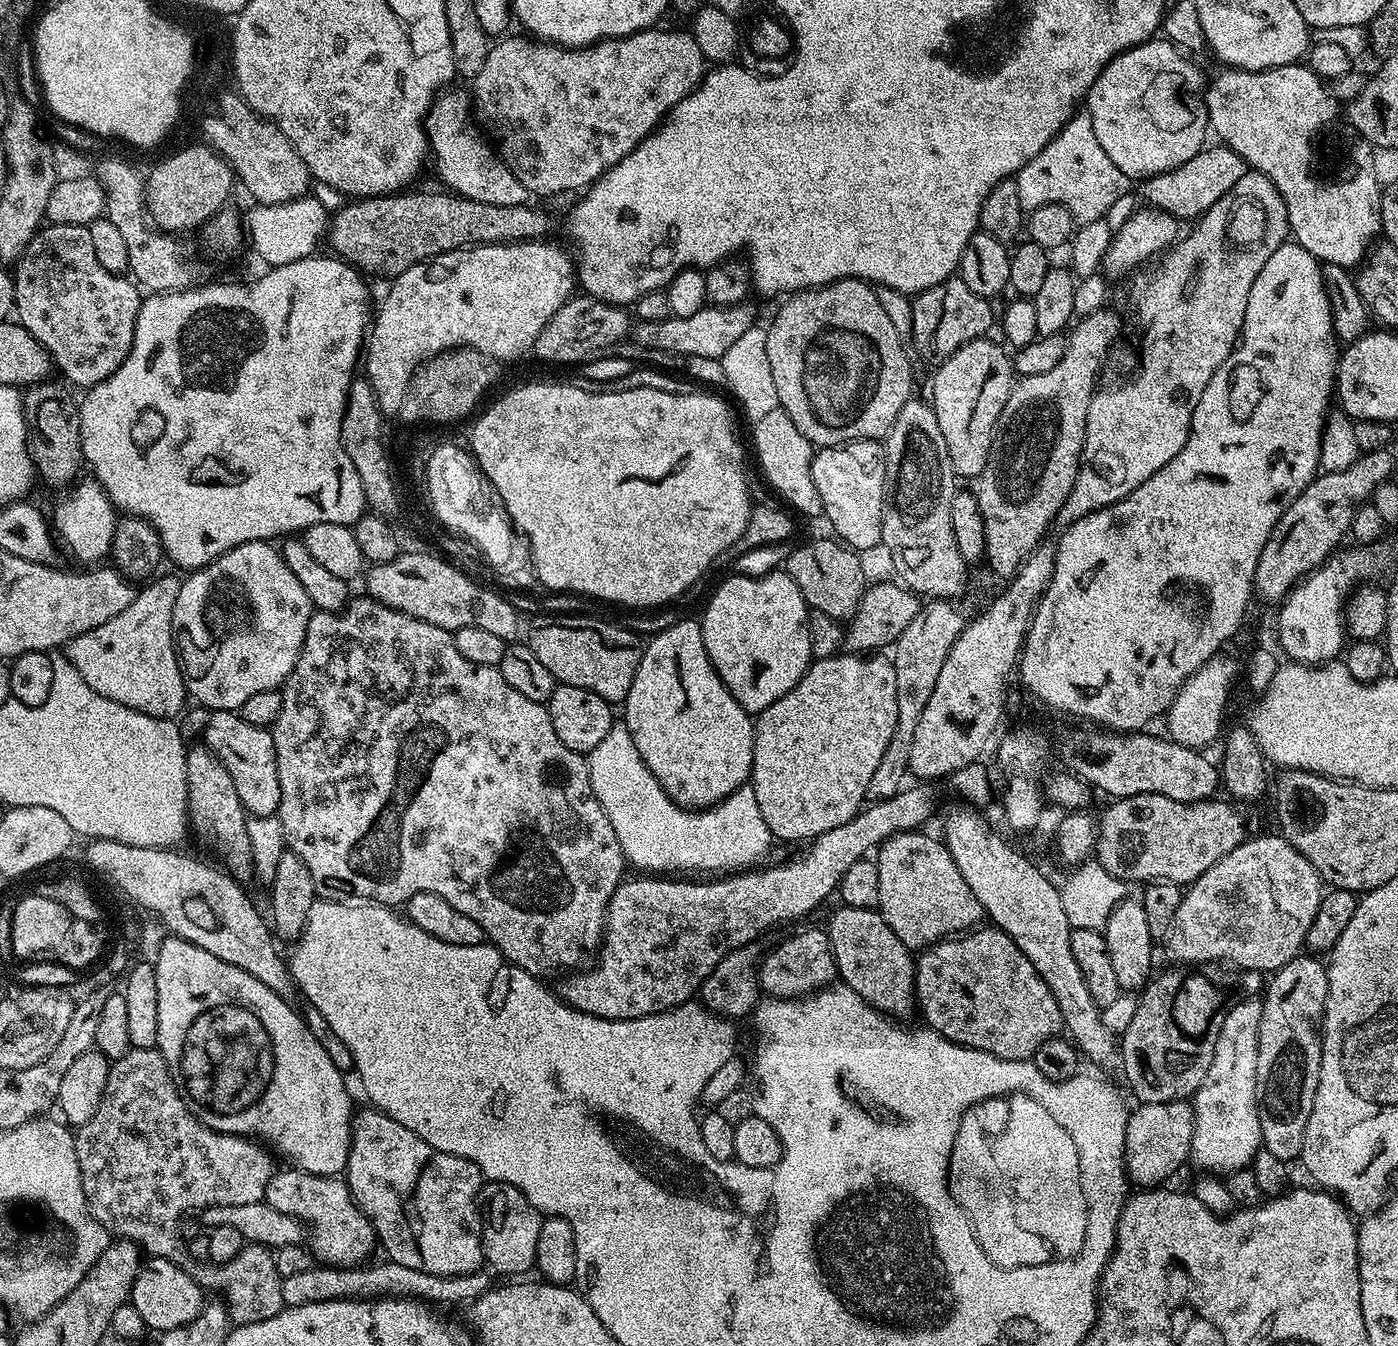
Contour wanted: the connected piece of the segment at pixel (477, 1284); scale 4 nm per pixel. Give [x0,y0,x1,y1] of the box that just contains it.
[282,1260,493,1307]

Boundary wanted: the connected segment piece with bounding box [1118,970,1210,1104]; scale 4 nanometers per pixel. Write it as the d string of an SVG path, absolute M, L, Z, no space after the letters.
M1168 970L1158 976L1139 993L1134 1018L1130 1018L1130 1026L1126 1026L1118 1044L1122 1064L1124 1060L1124 1076L1141 1104L1170 1102L1168 1080L1174 1076L1178 1076L1178 1084L1184 1084L1174 1090L1174 1100L1188 1100L1196 1095L1198 1086L1202 1086L1202 1078L1206 1078L1206 1070L1210 1070L1208 1044L1184 1044L1184 1040L1176 1036L1176 1028L1172 1028L1169 1009L1176 989L1177 971Z

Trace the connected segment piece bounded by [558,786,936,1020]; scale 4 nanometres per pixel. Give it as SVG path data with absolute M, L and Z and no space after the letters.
M905 787L898 794L885 800L877 800L860 809L850 822L834 826L807 845L801 856L764 868L761 872L744 870L739 874L728 874L723 878L712 878L709 884L691 884L688 878L644 878L648 880L625 879L614 890L608 903L608 916L604 919L604 938L598 949L600 961L589 972L576 970L561 982L558 995L565 1004L598 1018L607 1020L633 1020L646 1018L668 1008L678 1007L691 1001L699 993L706 978L734 950L759 941L763 932L775 924L796 920L818 907L828 895L840 886L842 874L854 866L854 862L865 859L868 852L884 843L899 832L915 832L923 829L924 823L932 816L936 800L931 787Z

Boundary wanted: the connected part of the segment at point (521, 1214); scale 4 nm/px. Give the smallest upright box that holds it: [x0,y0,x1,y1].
[479,1180,541,1278]

